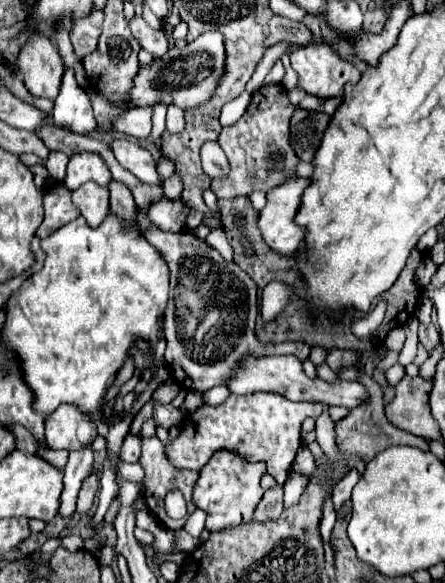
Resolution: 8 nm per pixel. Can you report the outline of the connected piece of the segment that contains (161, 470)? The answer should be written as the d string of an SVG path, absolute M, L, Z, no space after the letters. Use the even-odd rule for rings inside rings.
M143 438L143 452L141 452L141 458L139 458L141 466L145 468L145 478L143 478L143 484L145 484L145 502L149 506L149 510L161 520L161 524L169 530L179 530L183 528L185 524L185 518L181 520L173 520L167 516L165 512L165 496L169 492L169 488L177 488L179 492L183 492L185 500L187 500L187 506L189 506L189 514L195 510L195 504L191 502L191 492L193 492L193 486L199 478L199 472L195 470L179 470L179 468L173 468L173 464L169 464L169 458L165 456L165 450L163 450L163 444L157 440L157 438Z

